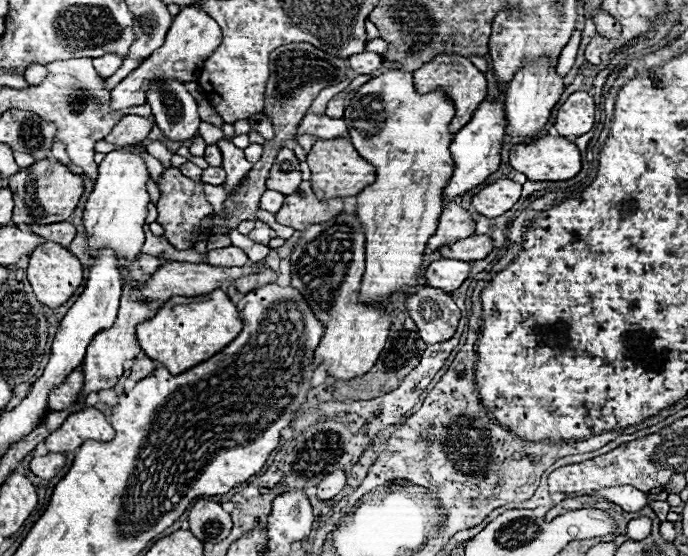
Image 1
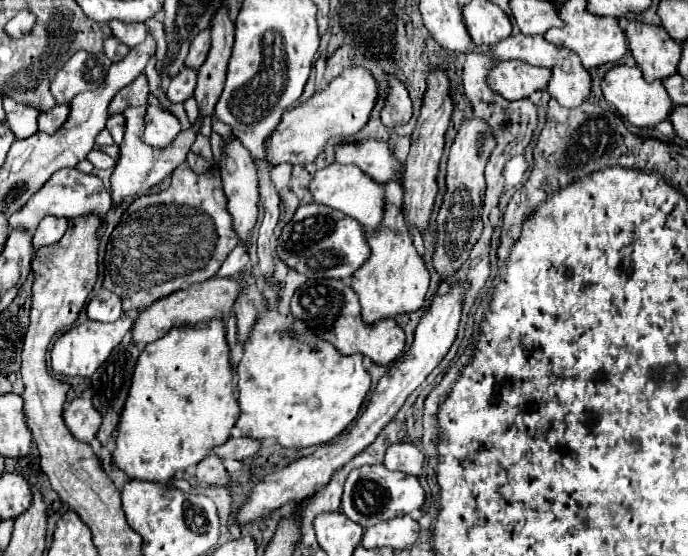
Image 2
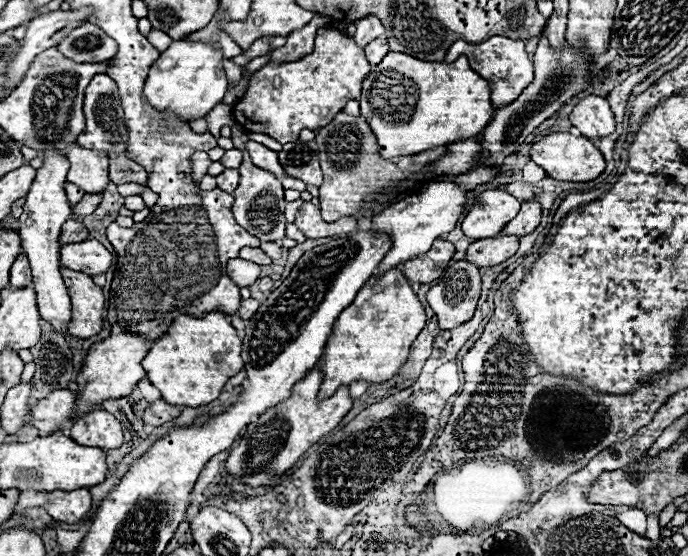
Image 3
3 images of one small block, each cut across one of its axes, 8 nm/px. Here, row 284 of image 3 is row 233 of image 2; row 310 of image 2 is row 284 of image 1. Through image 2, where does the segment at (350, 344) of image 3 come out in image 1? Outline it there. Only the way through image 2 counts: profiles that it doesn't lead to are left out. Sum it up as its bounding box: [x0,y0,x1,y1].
[344,70,454,302]

